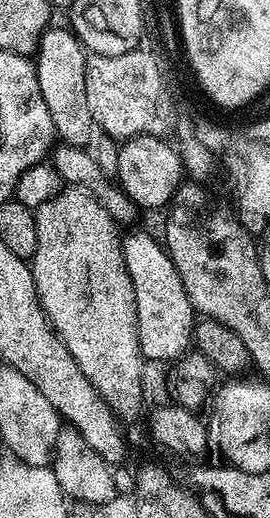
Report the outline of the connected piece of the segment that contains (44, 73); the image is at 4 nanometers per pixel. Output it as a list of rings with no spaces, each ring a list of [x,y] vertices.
[[[48,26],[43,32],[39,50],[33,59],[37,81],[41,85],[41,97],[45,97],[45,105],[49,105],[49,117],[53,117],[56,136],[64,143],[86,148],[87,142],[91,143],[93,139],[89,101],[85,95],[88,52],[74,31],[66,26],[55,26]]]

